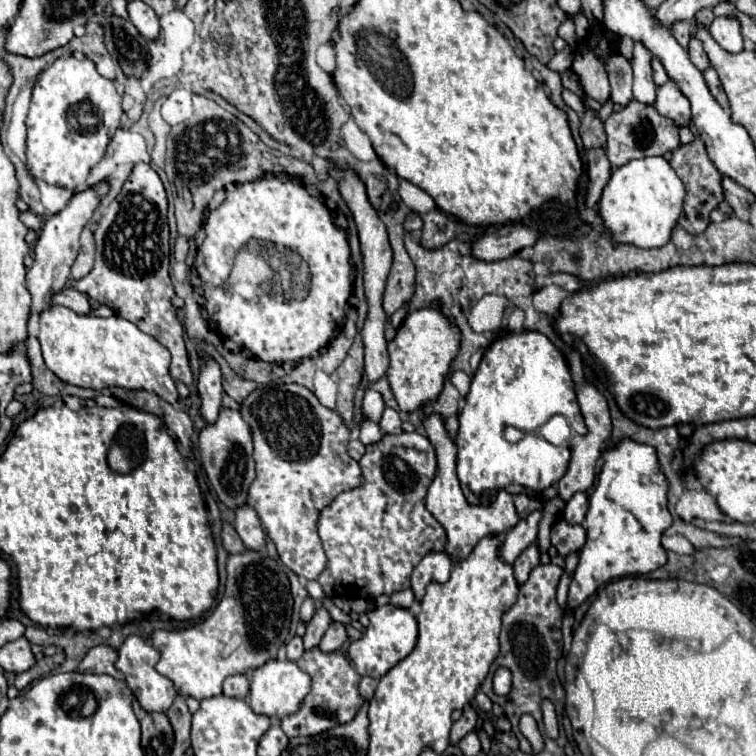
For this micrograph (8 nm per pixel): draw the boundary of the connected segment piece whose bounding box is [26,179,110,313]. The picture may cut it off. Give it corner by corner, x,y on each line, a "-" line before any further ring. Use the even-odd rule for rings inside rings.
104,179
92,187
76,193
70,199
68,207
64,207
60,213
52,215
46,221
46,225
40,231
40,237
36,241
36,247
34,247
34,265
28,269
28,275
26,275
26,285
32,295
32,313
40,313
40,311
48,309
52,293
58,293
68,283
70,267
80,249
80,241
78,241
80,233
90,223
96,207
100,205
102,197
108,195
108,191
110,191
110,183

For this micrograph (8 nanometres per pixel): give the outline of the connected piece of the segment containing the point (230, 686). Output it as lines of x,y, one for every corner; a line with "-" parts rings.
236,675
228,677
224,681
224,695
234,697
234,699
246,699
250,693
250,681
246,675

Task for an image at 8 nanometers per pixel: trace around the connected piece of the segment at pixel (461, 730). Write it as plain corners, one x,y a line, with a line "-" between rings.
466,707
466,709
464,709
464,715
452,725
450,743
452,743
452,745
458,745
464,735
468,735
470,731
474,731
474,727
476,727
476,711
474,711
472,707

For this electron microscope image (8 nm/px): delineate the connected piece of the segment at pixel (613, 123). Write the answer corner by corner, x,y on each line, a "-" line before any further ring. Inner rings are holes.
632,99
626,107
622,107
620,111
612,113
606,121
604,121
604,131
606,131
606,155
612,163
612,167
616,165
624,165
624,161
632,161
636,157
650,157
650,155
664,155
666,151
676,149
676,145
680,145
680,137
678,137
678,127
672,119
662,117
654,105
646,105
640,103
636,99

